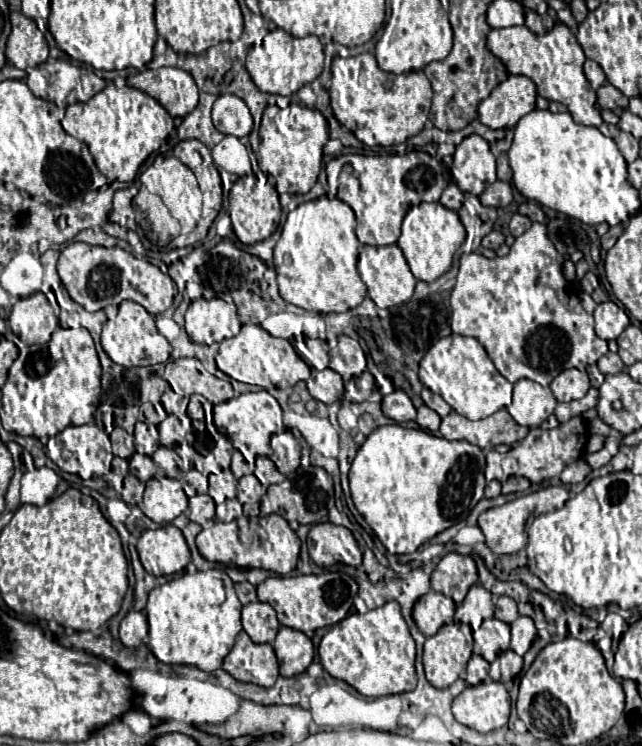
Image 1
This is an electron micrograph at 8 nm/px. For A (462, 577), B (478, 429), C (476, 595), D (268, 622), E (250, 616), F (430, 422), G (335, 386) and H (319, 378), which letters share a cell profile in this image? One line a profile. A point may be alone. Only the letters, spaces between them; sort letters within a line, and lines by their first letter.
A
B
C
D E
F
G H

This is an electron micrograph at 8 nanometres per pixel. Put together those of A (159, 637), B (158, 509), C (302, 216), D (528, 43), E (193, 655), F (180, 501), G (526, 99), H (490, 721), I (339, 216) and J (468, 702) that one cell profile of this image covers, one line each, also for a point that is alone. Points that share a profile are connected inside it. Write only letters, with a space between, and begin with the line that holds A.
A E
B F
C I
D
G
H J

